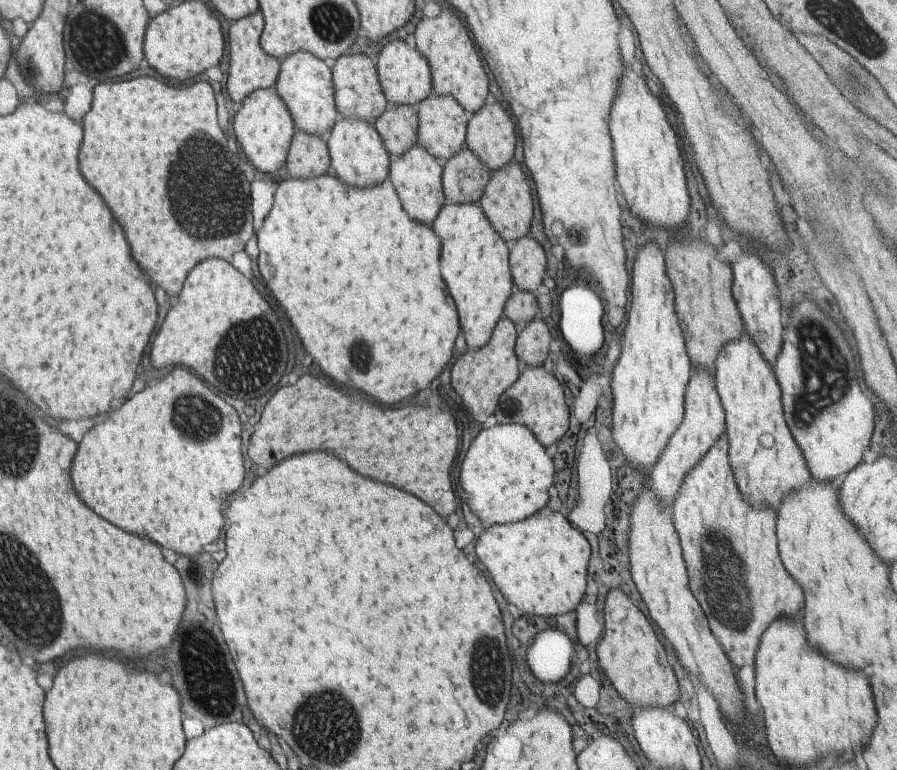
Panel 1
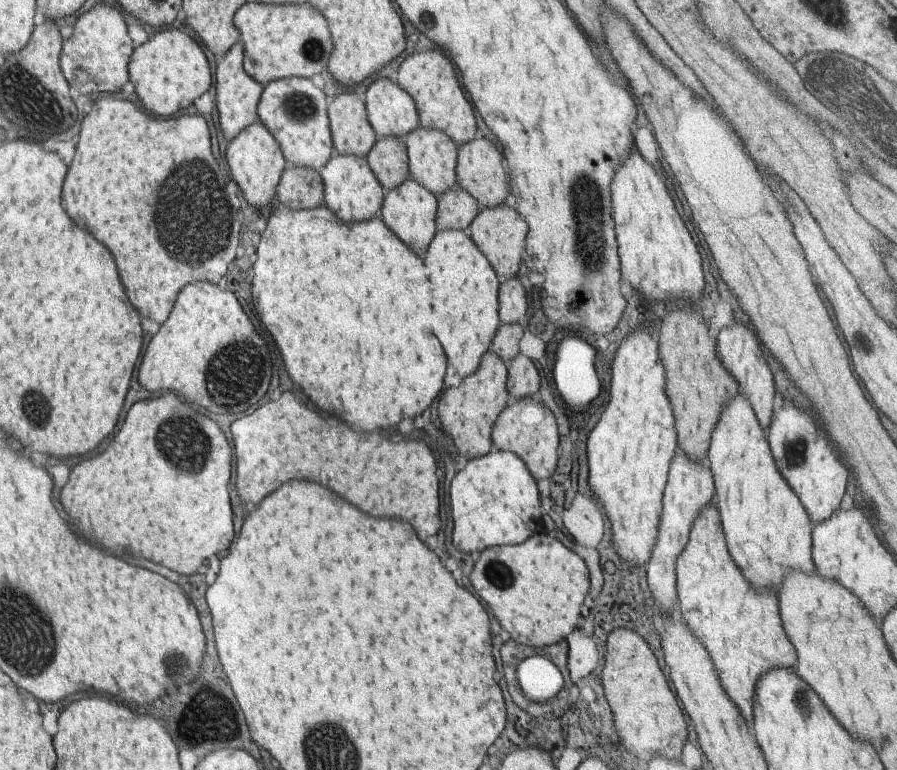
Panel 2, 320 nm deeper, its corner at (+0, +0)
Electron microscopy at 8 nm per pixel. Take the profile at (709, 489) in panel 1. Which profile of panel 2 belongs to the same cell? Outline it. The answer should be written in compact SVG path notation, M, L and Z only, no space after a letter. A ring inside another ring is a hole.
M710 502L696 517L688 544L677 560L678 612L691 633L707 648L720 684L752 730L758 679L773 669L796 666L796 649L779 615L778 591L756 591L729 555L717 508Z

